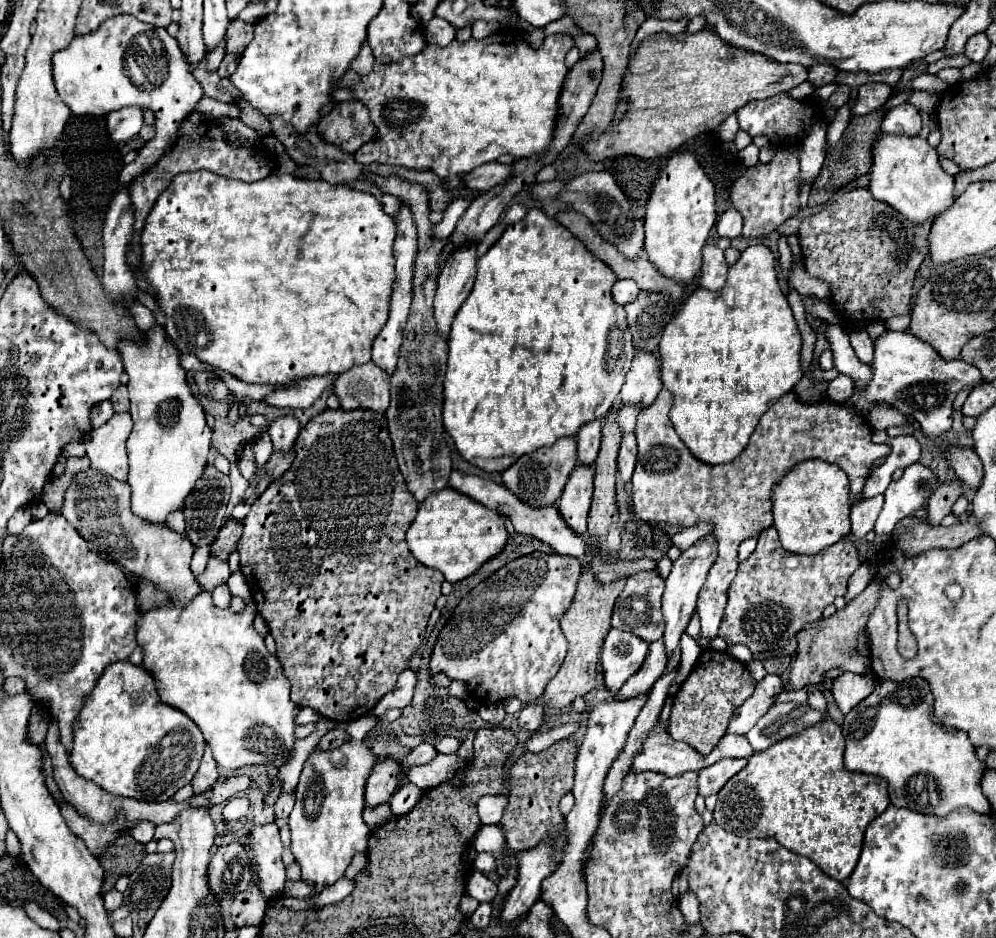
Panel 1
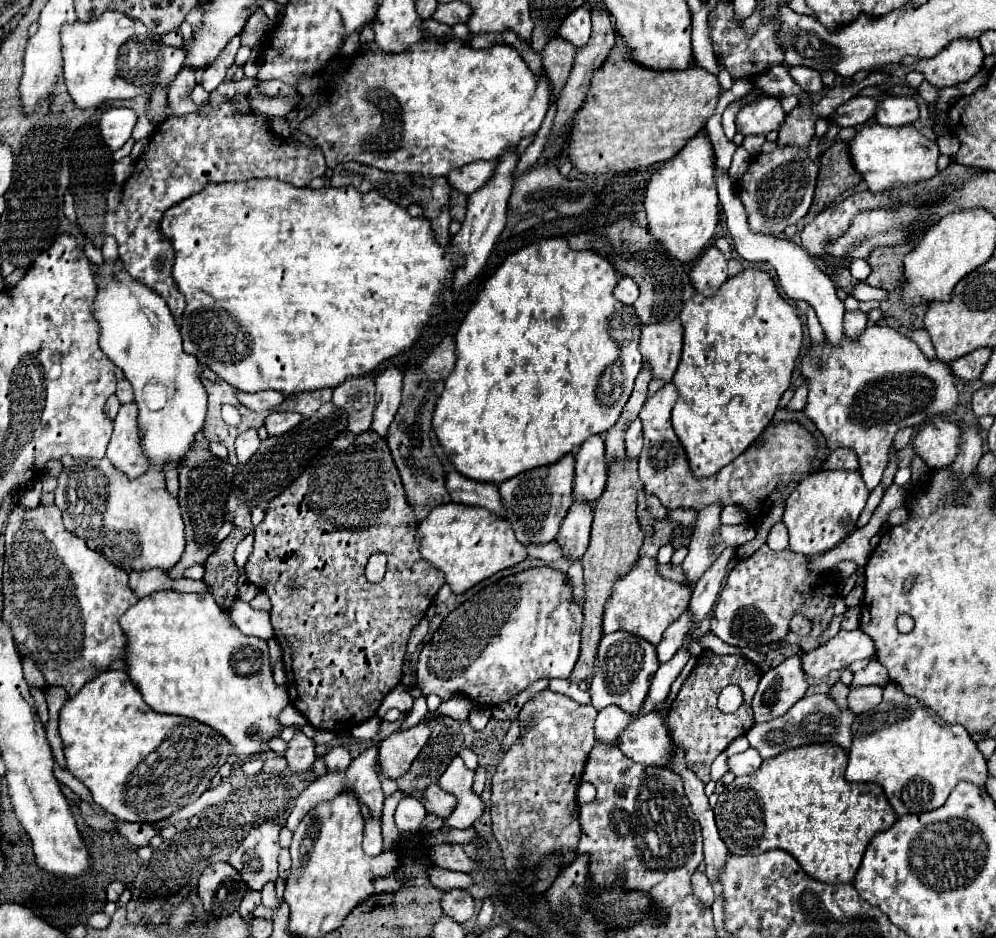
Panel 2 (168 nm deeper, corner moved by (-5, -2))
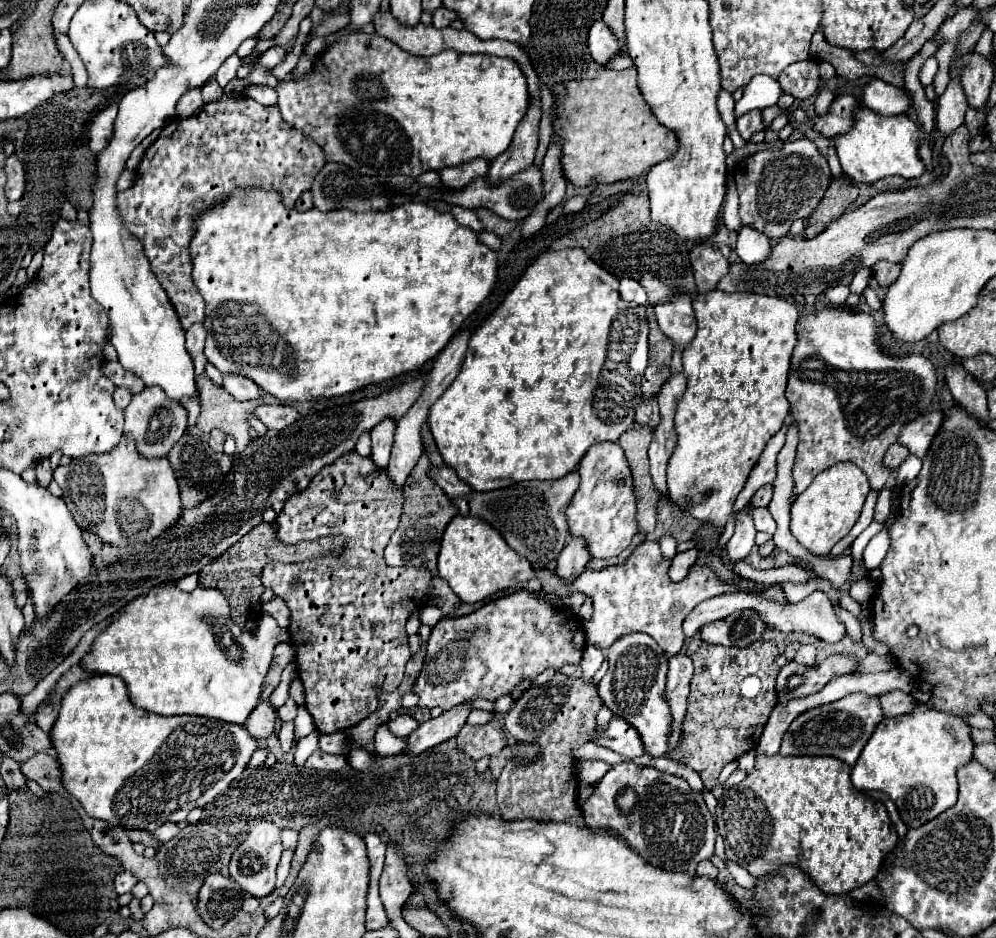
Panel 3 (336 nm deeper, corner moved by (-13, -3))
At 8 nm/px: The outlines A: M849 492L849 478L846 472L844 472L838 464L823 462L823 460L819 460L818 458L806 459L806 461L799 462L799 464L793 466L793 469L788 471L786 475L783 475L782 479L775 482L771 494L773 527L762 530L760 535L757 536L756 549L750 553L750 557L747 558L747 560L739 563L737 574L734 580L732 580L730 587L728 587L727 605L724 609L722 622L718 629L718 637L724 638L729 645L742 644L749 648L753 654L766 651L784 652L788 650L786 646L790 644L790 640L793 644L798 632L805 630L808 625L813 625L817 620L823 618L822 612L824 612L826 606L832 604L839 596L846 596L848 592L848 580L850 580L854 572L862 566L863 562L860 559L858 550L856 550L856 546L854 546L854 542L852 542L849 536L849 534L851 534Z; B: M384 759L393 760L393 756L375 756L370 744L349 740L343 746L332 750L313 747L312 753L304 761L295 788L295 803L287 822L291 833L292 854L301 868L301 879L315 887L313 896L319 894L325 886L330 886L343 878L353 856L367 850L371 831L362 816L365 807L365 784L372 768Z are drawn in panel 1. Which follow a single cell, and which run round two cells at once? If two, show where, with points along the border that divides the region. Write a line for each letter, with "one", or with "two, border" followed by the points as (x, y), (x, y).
A: two, border (774, 526), (782, 547), (798, 554), (816, 553), (832, 545), (841, 537), (848, 535)
B: one

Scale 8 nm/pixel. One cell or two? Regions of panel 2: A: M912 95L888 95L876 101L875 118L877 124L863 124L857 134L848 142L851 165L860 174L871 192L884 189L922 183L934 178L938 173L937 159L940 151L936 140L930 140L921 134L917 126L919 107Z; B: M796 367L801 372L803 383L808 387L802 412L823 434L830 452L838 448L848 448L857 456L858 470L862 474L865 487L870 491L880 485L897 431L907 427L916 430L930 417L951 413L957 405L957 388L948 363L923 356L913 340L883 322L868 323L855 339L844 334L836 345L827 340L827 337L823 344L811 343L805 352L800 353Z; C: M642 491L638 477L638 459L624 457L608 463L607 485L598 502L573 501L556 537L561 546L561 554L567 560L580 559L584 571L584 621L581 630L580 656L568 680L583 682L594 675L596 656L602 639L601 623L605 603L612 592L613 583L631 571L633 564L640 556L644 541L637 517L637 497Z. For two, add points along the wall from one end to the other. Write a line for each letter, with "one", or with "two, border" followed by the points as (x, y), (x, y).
A: two, border (877, 123), (888, 126), (898, 126), (907, 123), (916, 124)
B: one
C: two, border (592, 505), (593, 516), (589, 541), (580, 559)

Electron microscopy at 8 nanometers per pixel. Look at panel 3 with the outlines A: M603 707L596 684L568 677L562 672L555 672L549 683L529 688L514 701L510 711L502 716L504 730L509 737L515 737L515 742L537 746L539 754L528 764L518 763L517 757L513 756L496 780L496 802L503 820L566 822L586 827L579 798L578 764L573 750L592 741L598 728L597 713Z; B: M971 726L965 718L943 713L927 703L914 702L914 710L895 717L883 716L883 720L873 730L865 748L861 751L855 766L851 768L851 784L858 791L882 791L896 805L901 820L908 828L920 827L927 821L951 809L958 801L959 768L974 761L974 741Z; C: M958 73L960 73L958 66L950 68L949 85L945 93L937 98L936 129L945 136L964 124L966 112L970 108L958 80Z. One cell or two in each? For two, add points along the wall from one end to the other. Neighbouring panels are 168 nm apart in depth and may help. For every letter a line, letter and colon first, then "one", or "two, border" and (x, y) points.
A: one
B: one
C: one

